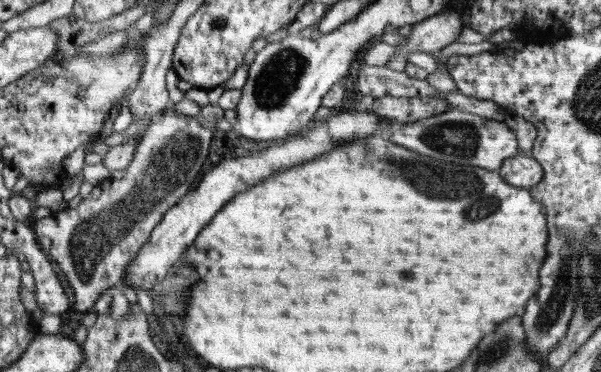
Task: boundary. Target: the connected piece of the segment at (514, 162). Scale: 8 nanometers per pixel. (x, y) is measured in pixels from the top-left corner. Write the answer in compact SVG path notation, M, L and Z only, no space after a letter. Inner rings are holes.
M529 154L516 155L504 160L498 170L502 179L516 188L529 190L544 179L544 169Z

